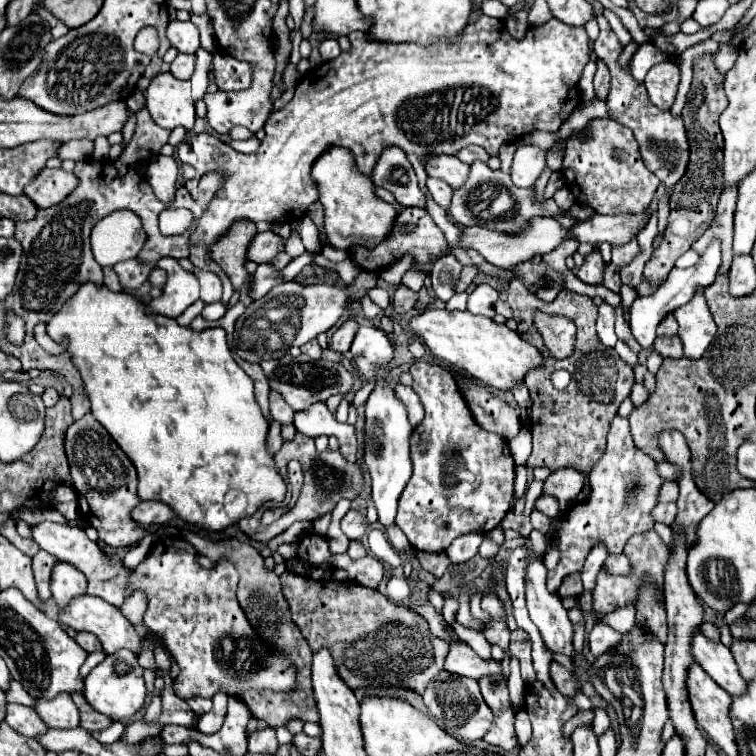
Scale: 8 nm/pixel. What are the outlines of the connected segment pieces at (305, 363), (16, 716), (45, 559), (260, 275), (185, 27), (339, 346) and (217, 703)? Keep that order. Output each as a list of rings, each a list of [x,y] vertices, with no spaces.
[[[284,354],[278,360],[260,362],[262,370],[266,372],[270,380],[270,388],[278,390],[278,394],[284,396],[284,400],[290,404],[292,410],[306,410],[314,402],[324,402],[326,398],[334,394],[346,394],[354,388],[354,374],[348,372],[340,362],[328,362],[328,360],[312,360],[306,354],[300,354],[298,358]]]
[[[8,704],[6,724],[28,738],[40,738],[48,732],[48,726],[38,718],[38,714],[22,704]]]
[[[42,550],[32,560],[34,560],[34,578],[36,578],[38,594],[42,600],[48,600],[52,596],[50,576],[52,576],[52,568],[58,560],[56,560],[56,556],[50,556],[48,552],[42,552]]]
[[[262,264],[262,266],[258,266],[258,270],[256,270],[254,276],[252,276],[252,284],[250,284],[250,292],[248,292],[248,296],[250,296],[252,300],[262,298],[272,286],[276,286],[276,284],[280,282],[278,276],[280,276],[280,270],[272,268],[270,264]]]
[[[172,20],[168,24],[166,30],[172,46],[178,52],[184,54],[194,54],[200,48],[200,36],[198,36],[198,28],[192,22],[180,22],[180,20]]]
[[[346,320],[330,338],[328,342],[328,348],[334,350],[334,352],[348,352],[350,350],[350,344],[352,344],[352,338],[354,338],[354,332],[358,330],[358,324],[354,320]]]
[[[222,694],[212,698],[214,708],[202,716],[202,722],[198,722],[202,734],[214,734],[222,728],[224,716],[226,716],[226,700],[228,700],[228,696],[222,696]]]

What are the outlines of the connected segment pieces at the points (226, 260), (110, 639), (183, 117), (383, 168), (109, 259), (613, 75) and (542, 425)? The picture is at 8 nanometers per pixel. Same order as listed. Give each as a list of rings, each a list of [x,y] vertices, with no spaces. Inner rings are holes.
[[[250,220],[234,222],[226,234],[222,234],[210,246],[210,258],[228,274],[234,290],[240,290],[242,282],[248,278],[244,268],[246,264],[246,248],[256,234],[256,224]]]
[[[90,594],[78,596],[78,600],[72,600],[72,604],[68,608],[62,608],[60,622],[68,624],[70,628],[74,628],[78,632],[84,630],[84,632],[94,634],[100,640],[100,644],[102,644],[102,648],[104,648],[106,654],[114,654],[114,652],[126,648],[126,650],[134,652],[136,656],[140,656],[144,652],[144,648],[148,646],[148,642],[138,636],[136,628],[122,616],[122,612],[116,606],[106,604],[104,600],[98,600],[96,596],[90,596]]]
[[[170,72],[158,74],[152,78],[144,96],[146,108],[158,126],[166,130],[174,130],[178,126],[186,130],[194,128],[196,112],[190,96],[190,82],[176,80]]]
[[[402,150],[382,152],[374,168],[372,182],[392,192],[396,202],[404,208],[410,208],[410,206],[426,208],[426,196],[420,190],[412,164],[406,160],[406,154]]]
[[[112,212],[92,228],[92,252],[102,268],[136,258],[144,240],[146,234],[134,212]]]
[[[598,14],[596,18],[598,18],[598,26],[600,26],[600,36],[594,42],[594,52],[596,52],[598,60],[602,60],[610,70],[610,94],[606,98],[610,118],[634,132],[634,138],[640,144],[640,154],[642,154],[644,166],[652,174],[656,174],[666,188],[672,188],[684,176],[686,166],[690,162],[690,144],[688,144],[682,116],[672,116],[670,112],[654,108],[654,104],[650,104],[644,84],[632,78],[630,66],[618,64],[618,58],[620,58],[624,46],[618,42],[614,32],[610,30],[606,18],[602,14]]]
[[[520,280],[510,282],[508,286],[508,304],[512,308],[512,318],[518,324],[518,334],[536,346],[544,360],[548,362],[542,372],[530,372],[530,376],[538,376],[534,380],[534,388],[530,390],[530,396],[534,400],[532,406],[532,436],[534,436],[534,452],[532,458],[528,460],[530,468],[546,466],[552,470],[558,468],[578,468],[586,476],[590,472],[590,466],[602,458],[602,452],[606,450],[606,434],[608,428],[618,412],[618,406],[624,398],[630,396],[632,386],[634,386],[634,368],[626,364],[616,350],[604,346],[596,334],[596,318],[598,318],[598,308],[592,302],[592,298],[564,290],[558,294],[554,304],[542,304],[532,292],[526,292],[524,284]],[[534,312],[544,312],[550,316],[564,316],[570,318],[576,324],[576,344],[574,352],[564,358],[556,360],[550,356],[548,348],[542,342],[540,332],[534,326]],[[554,370],[568,370],[572,380],[568,388],[556,390],[550,380],[550,372]]]

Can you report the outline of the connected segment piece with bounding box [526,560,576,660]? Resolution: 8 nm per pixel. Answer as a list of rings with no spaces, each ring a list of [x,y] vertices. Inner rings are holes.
[[[542,560],[530,562],[526,578],[526,604],[532,622],[538,626],[546,646],[552,652],[566,654],[574,660],[572,622],[560,598],[546,590],[546,568]]]

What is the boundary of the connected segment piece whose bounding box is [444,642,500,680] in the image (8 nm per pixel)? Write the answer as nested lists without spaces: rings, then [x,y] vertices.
[[[458,642],[450,646],[450,652],[444,662],[446,672],[454,672],[456,676],[466,676],[466,678],[482,678],[488,674],[500,674],[500,662],[496,660],[482,660],[468,644]]]

